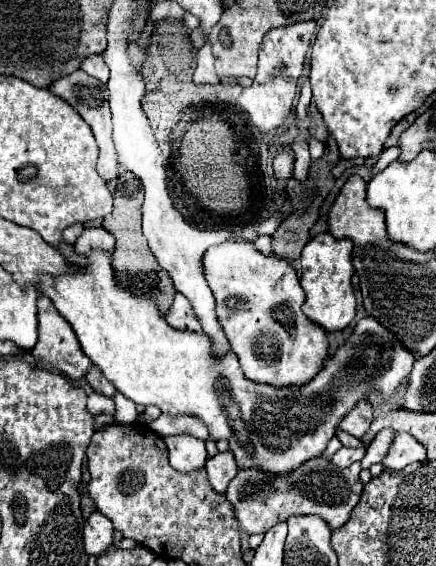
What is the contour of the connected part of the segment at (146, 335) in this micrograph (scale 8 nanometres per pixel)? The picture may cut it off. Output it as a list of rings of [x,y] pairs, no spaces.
[[[91,253],[85,271],[75,271],[73,275],[59,277],[57,281],[45,281],[45,285],[41,285],[41,293],[47,295],[55,309],[71,323],[83,353],[103,371],[119,393],[141,407],[155,405],[171,419],[177,419],[179,415],[201,419],[213,441],[223,439],[229,443],[229,451],[235,455],[239,469],[261,469],[267,475],[291,475],[305,461],[321,457],[329,439],[335,435],[339,421],[371,393],[377,393],[381,399],[393,397],[401,385],[409,383],[413,363],[419,359],[417,353],[407,349],[375,317],[365,315],[355,325],[351,337],[325,359],[323,369],[309,381],[309,385],[259,385],[241,373],[237,355],[233,351],[217,357],[207,335],[173,329],[161,317],[155,301],[137,299],[129,291],[119,289],[115,285],[111,257],[107,253]]]

